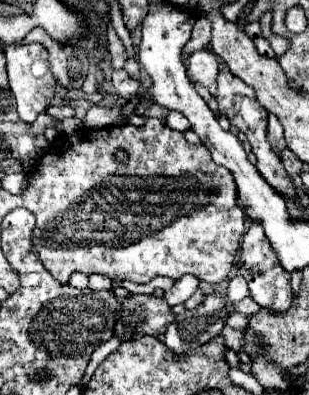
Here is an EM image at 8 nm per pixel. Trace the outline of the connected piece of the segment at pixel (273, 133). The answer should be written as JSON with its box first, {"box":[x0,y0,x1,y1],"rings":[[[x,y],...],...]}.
{"box":[268,114,286,154],"rings":[[[268,114],[268,142],[272,146],[272,150],[276,154],[280,154],[286,144],[284,144],[284,132],[282,132],[282,124],[274,114]]]}

